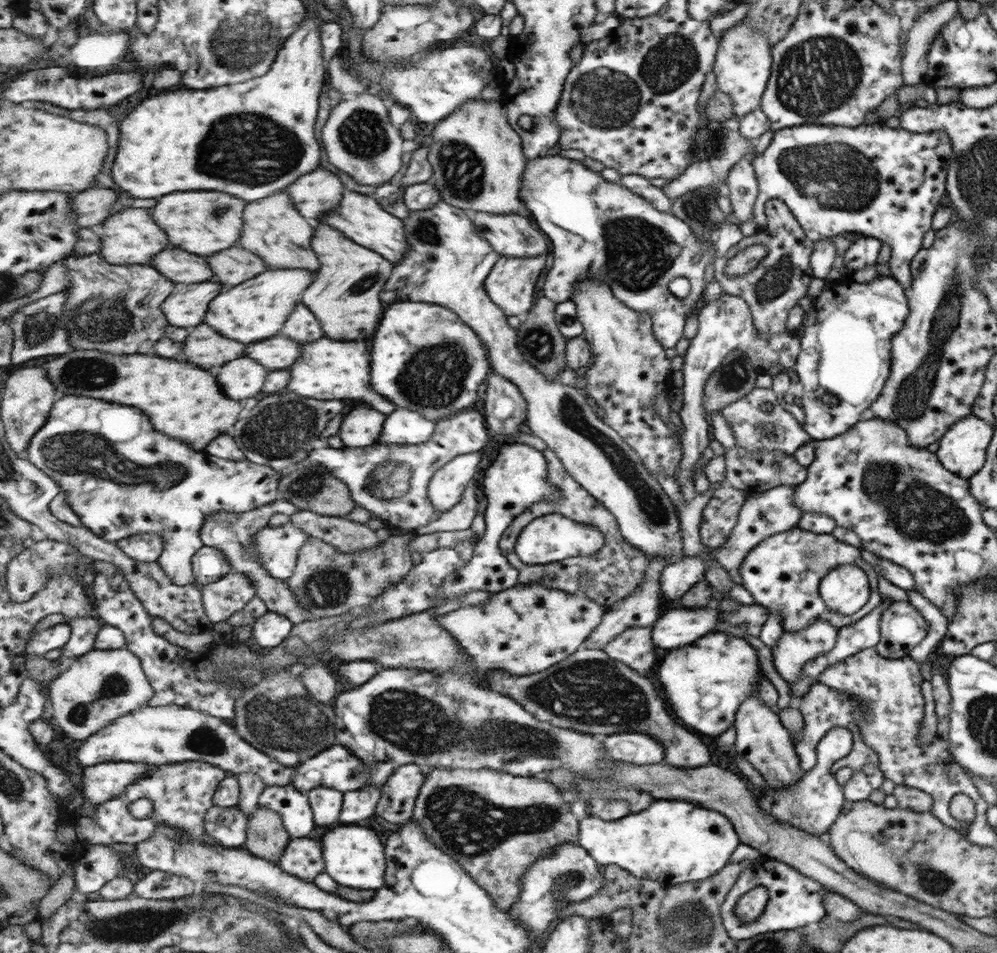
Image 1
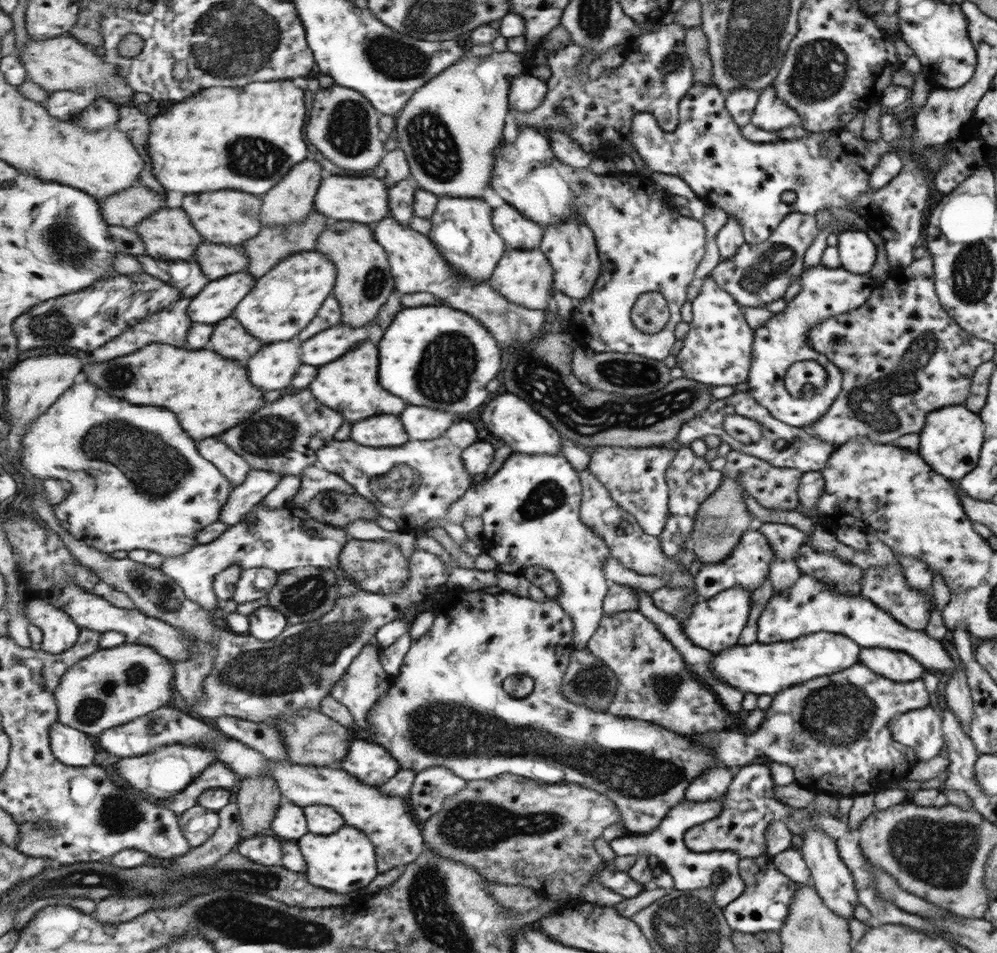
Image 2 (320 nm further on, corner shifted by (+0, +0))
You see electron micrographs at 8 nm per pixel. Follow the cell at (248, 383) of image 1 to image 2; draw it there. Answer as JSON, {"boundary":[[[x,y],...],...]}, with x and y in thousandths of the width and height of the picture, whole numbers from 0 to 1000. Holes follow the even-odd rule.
{"boundary":[[[299,356],[265,361],[248,382],[252,401],[268,410],[288,407],[303,383],[302,361]]]}

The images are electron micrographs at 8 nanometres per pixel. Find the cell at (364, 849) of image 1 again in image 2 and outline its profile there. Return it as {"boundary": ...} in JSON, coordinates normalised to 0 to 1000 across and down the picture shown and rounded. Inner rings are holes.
{"boundary":[[[347,865],[340,873],[332,874],[330,877],[310,873],[298,885],[308,903],[308,913],[304,916],[310,919],[312,928],[320,932],[327,932],[342,938],[358,936],[370,930],[380,919],[379,898],[375,882],[360,869]]]}

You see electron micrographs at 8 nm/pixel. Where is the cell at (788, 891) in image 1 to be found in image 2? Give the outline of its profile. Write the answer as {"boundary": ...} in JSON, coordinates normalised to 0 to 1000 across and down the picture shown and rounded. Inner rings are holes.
{"boundary":[[[765,896],[741,902],[741,919],[747,925],[747,935],[724,953],[729,970],[747,980],[780,977],[791,959],[791,951],[800,928],[777,909],[774,900]]]}

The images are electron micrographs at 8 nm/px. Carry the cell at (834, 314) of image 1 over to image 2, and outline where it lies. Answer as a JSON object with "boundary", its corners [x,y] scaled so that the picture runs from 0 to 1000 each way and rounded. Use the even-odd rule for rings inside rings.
{"boundary":[[[822,277],[803,285],[800,293],[803,302],[789,317],[787,324],[773,332],[771,338],[754,345],[751,392],[749,392],[750,411],[757,422],[763,424],[771,435],[781,440],[781,443],[799,449],[819,443],[828,434],[845,409],[845,388],[829,378],[825,370],[817,369],[815,362],[809,360],[812,344],[821,342],[825,336],[849,331],[850,327],[865,322],[879,304],[876,294],[870,286],[862,289],[843,280],[826,281]],[[806,378],[818,378],[819,382],[826,386],[827,404],[821,411],[810,417],[795,418],[787,409],[786,397],[793,383]]]}

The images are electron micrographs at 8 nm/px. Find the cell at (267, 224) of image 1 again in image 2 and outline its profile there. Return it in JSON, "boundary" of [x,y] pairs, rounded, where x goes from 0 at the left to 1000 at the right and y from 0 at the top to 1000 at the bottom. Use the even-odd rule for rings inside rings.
{"boundary":[[[310,165],[300,172],[300,176],[294,176],[290,183],[292,185],[288,185],[288,189],[284,189],[284,193],[280,192],[278,196],[274,196],[264,206],[261,226],[265,237],[303,234],[316,221],[318,201],[320,201],[324,189],[322,172]]]}

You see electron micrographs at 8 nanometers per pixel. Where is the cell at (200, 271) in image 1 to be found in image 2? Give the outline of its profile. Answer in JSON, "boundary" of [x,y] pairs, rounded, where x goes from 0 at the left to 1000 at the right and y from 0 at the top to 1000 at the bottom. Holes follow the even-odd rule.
{"boundary":[[[202,256],[196,264],[196,273],[212,294],[248,284],[252,273],[244,258],[224,258],[224,256]]]}

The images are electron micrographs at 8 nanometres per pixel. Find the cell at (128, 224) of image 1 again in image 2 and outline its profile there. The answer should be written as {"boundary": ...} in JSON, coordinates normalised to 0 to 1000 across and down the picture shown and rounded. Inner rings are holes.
{"boundary":[[[165,217],[155,222],[155,227],[149,227],[139,235],[139,246],[147,260],[145,268],[157,273],[192,274],[204,254],[204,248],[182,218]]]}

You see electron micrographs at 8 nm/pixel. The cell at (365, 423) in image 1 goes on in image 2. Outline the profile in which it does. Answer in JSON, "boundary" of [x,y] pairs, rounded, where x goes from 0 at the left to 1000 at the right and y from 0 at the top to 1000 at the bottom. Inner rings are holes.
{"boundary":[[[374,437],[354,447],[354,462],[376,470],[404,468],[411,462],[400,437]]]}

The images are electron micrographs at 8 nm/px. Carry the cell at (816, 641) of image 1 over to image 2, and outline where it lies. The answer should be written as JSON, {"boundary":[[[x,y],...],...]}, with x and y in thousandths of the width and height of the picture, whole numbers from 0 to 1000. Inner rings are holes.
{"boundary":[[[802,601],[795,614],[784,621],[774,622],[770,627],[767,638],[758,651],[758,673],[773,676],[817,664],[850,667],[864,680],[882,679],[910,685],[921,693],[928,704],[945,711],[951,711],[958,702],[964,700],[952,692],[942,672],[936,672],[927,662],[910,659],[869,626],[854,620],[839,622],[831,614],[821,611],[816,604]]]}

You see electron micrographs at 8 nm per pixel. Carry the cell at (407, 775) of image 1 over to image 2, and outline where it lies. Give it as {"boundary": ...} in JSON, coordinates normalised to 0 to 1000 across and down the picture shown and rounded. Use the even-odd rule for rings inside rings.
{"boundary":[[[432,805],[417,811],[414,828],[408,835],[415,857],[421,861],[428,860],[441,849],[448,836],[462,830],[466,821],[448,806]]]}

